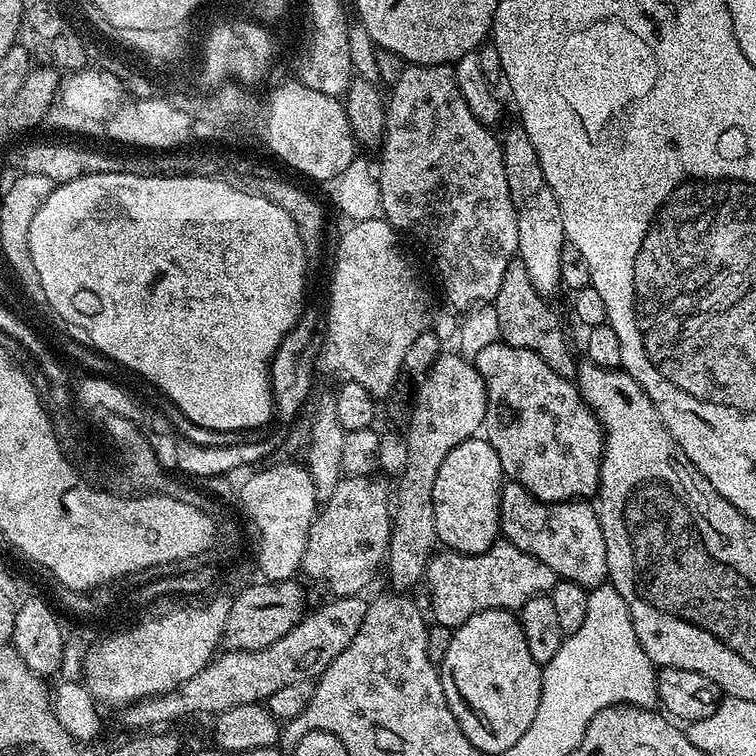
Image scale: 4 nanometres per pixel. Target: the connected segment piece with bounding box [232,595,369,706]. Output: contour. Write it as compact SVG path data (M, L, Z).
M363 595L338 596L329 599L329 604L309 611L278 642L257 652L232 652L232 682L236 682L236 706L246 706L267 701L281 686L290 682L302 682L319 677L321 672L354 642L369 601Z

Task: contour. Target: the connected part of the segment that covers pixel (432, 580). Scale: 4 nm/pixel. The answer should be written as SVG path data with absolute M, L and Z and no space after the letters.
M500 538L478 554L462 554L440 550L424 569L423 583L428 584L428 604L435 623L456 629L482 610L506 608L519 610L530 598L547 596L556 585L557 577L546 562L518 550L518 546Z

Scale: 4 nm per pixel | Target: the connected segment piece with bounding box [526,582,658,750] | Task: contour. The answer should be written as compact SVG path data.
M611 582L599 584L597 588L588 592L588 601L586 602L586 619L582 621L582 626L578 626L578 630L567 633L561 639L558 646L558 654L554 654L554 658L550 658L550 662L543 665L540 677L542 678L542 698L538 698L538 714L534 714L534 722L530 722L530 730L526 730L528 738L532 738L532 734L546 734L546 732L538 732L538 728L544 722L564 722L564 744L566 750L568 746L578 746L578 742L582 742L582 734L586 734L586 726L590 726L590 718L594 718L594 714L598 714L607 708L613 708L616 704L635 704L637 708L655 709L658 701L656 698L656 677L658 675L657 665L653 664L652 659L646 654L646 650L642 650L642 646L638 642L638 634L634 634L634 622L630 618L630 610L626 606L626 602L622 598L622 594L618 594L618 590Z

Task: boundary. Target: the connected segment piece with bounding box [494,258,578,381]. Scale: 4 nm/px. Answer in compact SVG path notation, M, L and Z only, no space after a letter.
M519 258L510 262L510 266L506 266L506 272L502 274L502 286L498 290L494 307L498 314L498 330L500 331L500 340L510 346L518 346L522 350L530 350L534 354L538 354L538 358L542 358L542 362L546 362L546 366L550 366L550 370L554 370L554 374L558 374L562 378L575 381L578 376L578 359L572 353L572 348L568 345L568 336L564 333L564 324L560 321L560 316L551 308L549 301L538 290L534 290L534 282L530 282L530 274L526 274L526 266Z

